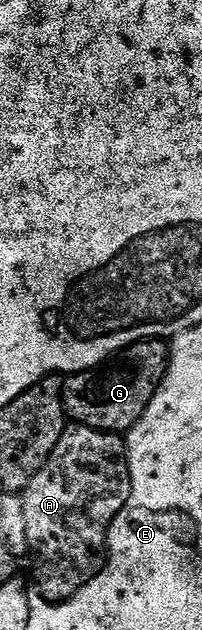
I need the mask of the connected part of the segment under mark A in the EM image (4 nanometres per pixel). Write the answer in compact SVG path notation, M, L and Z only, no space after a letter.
M65 426L48 463L22 492L39 598L64 603L100 572L106 562L108 530L126 505L131 488L126 443L119 434Z

